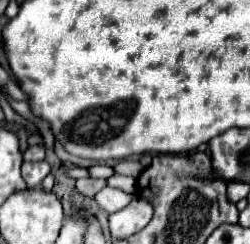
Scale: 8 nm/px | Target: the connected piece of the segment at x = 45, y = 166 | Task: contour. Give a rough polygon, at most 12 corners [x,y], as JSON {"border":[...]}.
{"border":[[23,161],[27,187],[37,187],[49,169],[47,161]]}

